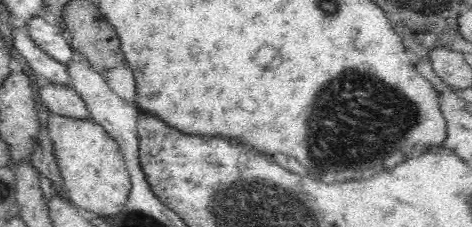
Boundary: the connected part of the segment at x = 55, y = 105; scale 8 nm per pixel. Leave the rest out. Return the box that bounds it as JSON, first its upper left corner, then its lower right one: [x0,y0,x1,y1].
[40,83,90,119]

